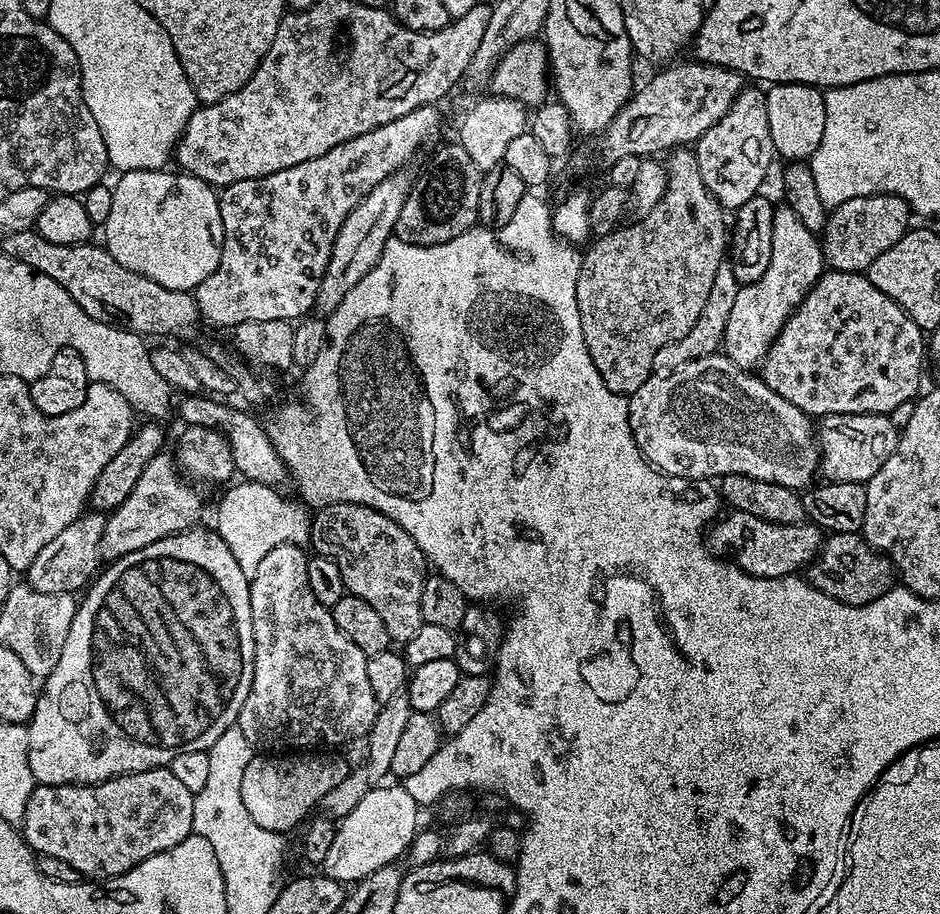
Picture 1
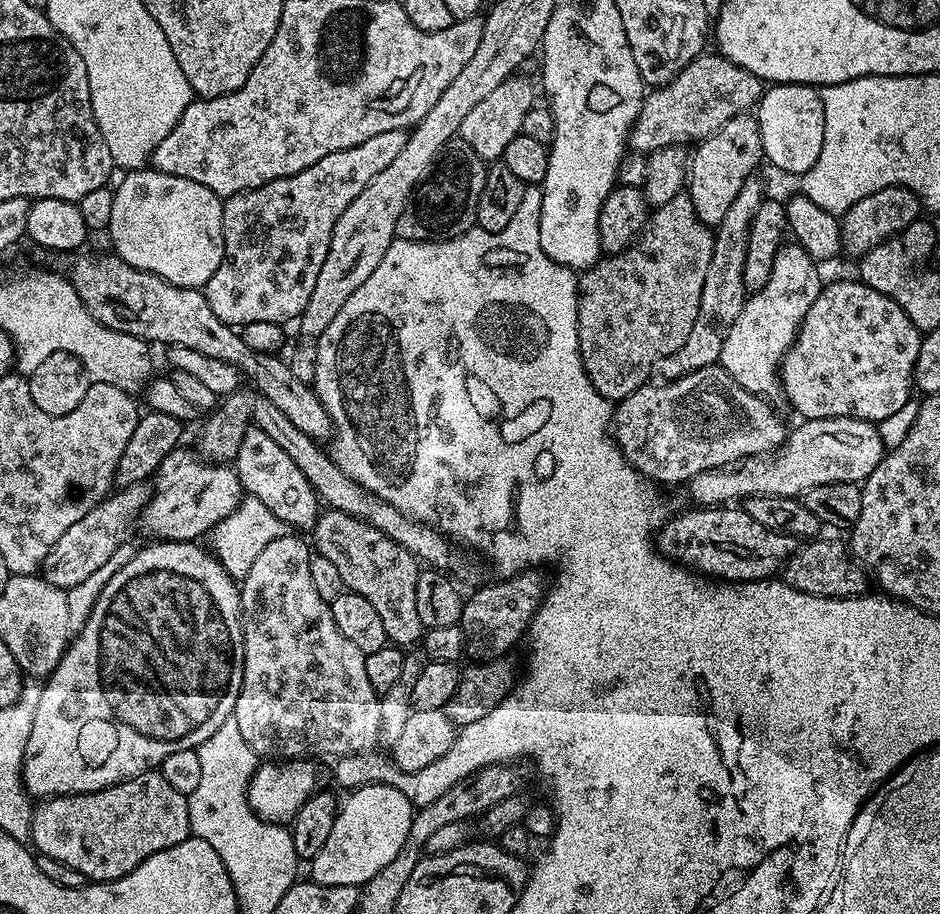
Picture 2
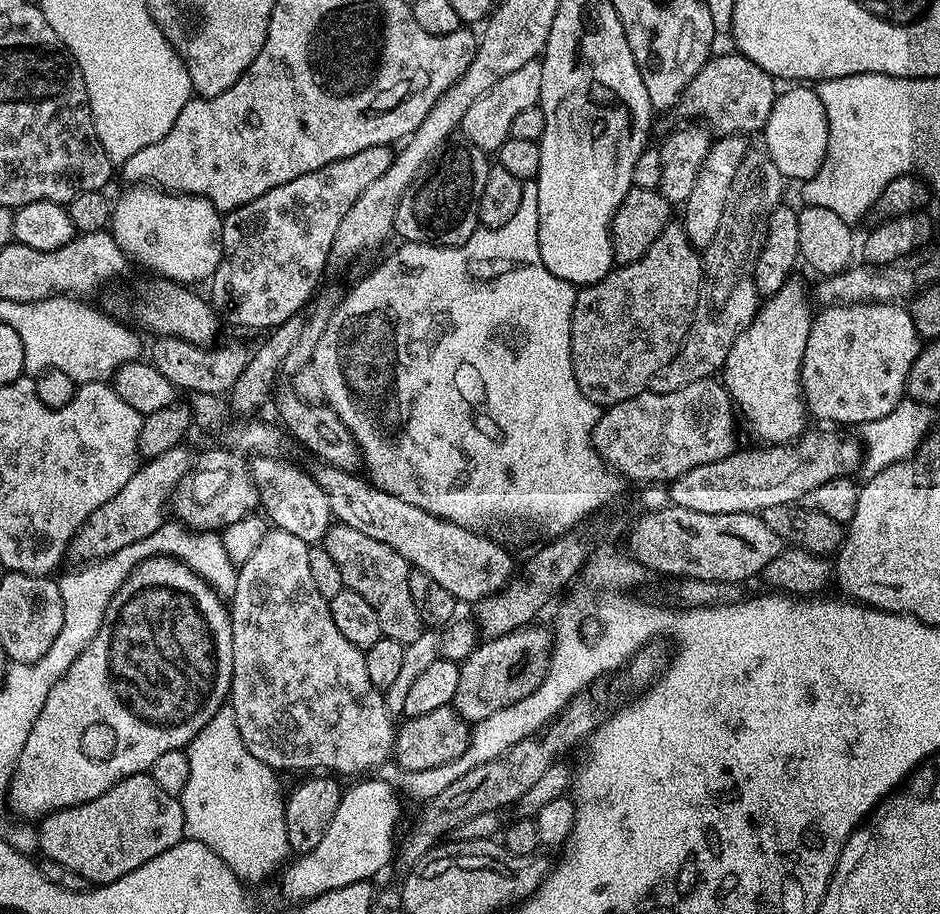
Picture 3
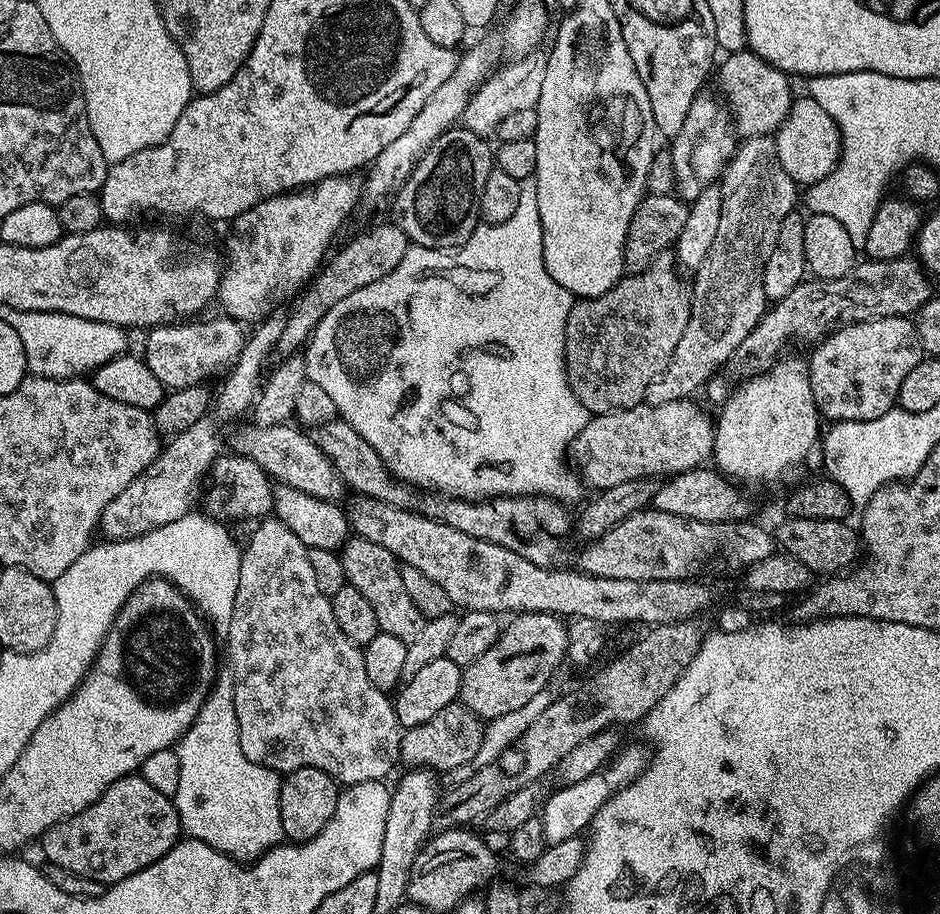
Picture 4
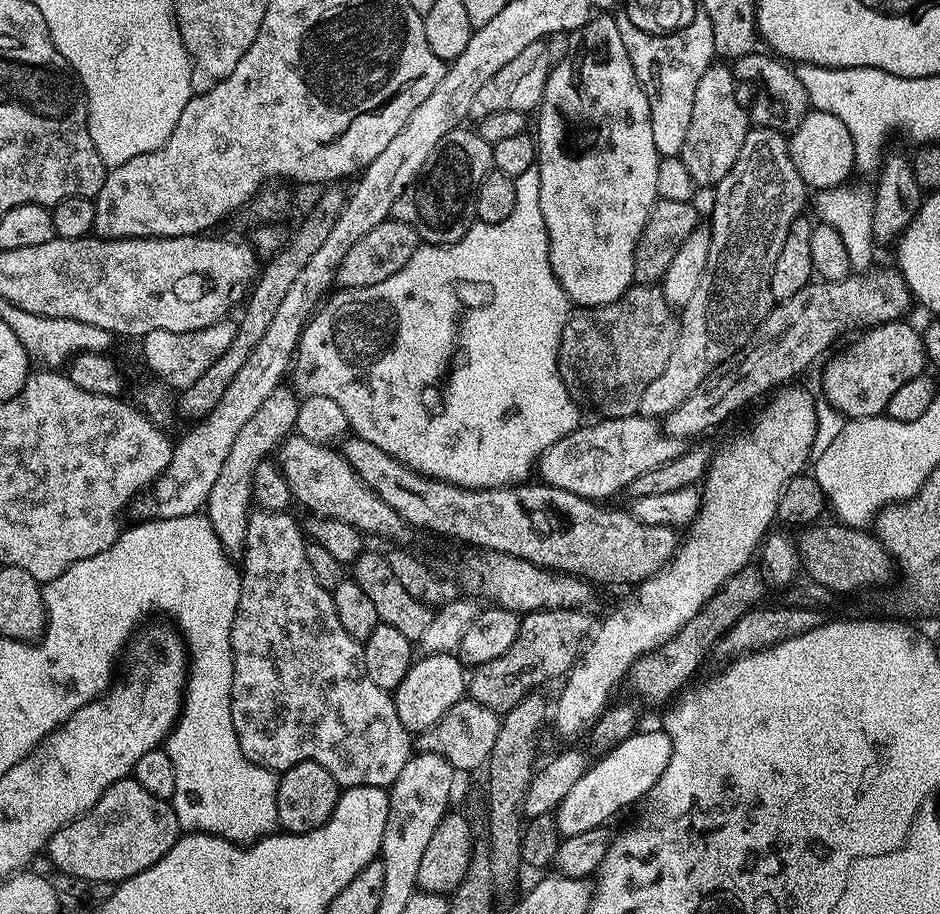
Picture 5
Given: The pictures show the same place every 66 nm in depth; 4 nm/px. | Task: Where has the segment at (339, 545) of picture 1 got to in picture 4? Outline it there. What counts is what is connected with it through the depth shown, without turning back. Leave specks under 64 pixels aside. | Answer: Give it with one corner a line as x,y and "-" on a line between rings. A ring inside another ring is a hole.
353,535
339,549
342,570
348,579
347,584
354,586
370,601
374,614
378,617
378,626
386,634
394,634
394,638
402,638
402,642
414,642
414,637
422,631
424,615
410,602
410,594
406,594
406,586
402,586
400,564
390,558
386,548
366,538

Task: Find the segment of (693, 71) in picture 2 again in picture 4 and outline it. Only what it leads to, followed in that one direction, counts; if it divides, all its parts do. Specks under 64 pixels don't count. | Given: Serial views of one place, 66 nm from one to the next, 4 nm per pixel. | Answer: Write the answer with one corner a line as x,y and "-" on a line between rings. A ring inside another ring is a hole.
751,50
727,53
719,61
714,84
715,80
720,87
719,95
723,103
732,113
732,123
737,137
772,136
782,126
782,122
786,122
794,99
793,81
788,73
778,70
758,54

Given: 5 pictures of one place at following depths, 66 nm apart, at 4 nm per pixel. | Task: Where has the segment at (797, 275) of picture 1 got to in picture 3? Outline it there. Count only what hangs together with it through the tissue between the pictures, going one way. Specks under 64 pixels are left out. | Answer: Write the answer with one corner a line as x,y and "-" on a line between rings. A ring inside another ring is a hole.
796,278
788,279
782,286
782,290
778,290
773,296
767,297
761,303
760,307
756,310
756,316
750,321
748,325
744,327
744,332
738,334
738,338
734,342
734,346
730,346
730,354
726,354
726,362
722,369
722,383
728,390
729,396
732,397
732,403
740,412
744,415
744,420
748,423
748,428
757,436
758,439
762,440
765,445
771,446
774,444
787,444
789,442
795,442
804,435
806,431
806,425
804,423
810,420
808,410
804,406
804,391
800,389
800,367
802,366
802,354
806,354
806,338
810,338
810,326
812,325
814,314
812,309
808,306
808,300
810,304
810,296
804,293
802,285
796,281

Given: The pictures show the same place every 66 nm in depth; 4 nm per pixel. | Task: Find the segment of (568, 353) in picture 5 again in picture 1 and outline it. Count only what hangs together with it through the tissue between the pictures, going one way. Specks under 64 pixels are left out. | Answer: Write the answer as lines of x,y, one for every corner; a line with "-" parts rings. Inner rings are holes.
688,146
671,149
666,156
666,167
666,194
662,194
654,210
610,234
596,236
583,249
584,257
579,257
576,269
576,314
582,318
584,349
590,354
600,380
606,382
610,391
621,394
636,392
653,375
654,354
662,346
678,342
678,338
686,338
694,330
706,298
717,287
716,275
730,246
730,224
727,219
724,221
725,209
706,190
702,174
698,174
695,151

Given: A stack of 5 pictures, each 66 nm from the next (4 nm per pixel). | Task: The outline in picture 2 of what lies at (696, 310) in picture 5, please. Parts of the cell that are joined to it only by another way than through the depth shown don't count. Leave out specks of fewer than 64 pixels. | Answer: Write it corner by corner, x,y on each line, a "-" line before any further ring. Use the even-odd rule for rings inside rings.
753,178
744,183
738,198
734,198
730,210
726,210
726,218
722,218
722,222
715,225
714,254
710,254
710,270
706,270
706,286
702,286
698,318
694,318
694,327
690,329
686,342
682,342
682,346
678,346
674,354
663,356
657,362
654,372
661,381
677,380
694,370
702,370
706,366
716,364
722,354
722,342
726,342
726,334
730,334
730,326
734,326
734,318
742,314
742,306
746,299
742,266
746,262
750,222
758,210
760,201
766,196
758,180

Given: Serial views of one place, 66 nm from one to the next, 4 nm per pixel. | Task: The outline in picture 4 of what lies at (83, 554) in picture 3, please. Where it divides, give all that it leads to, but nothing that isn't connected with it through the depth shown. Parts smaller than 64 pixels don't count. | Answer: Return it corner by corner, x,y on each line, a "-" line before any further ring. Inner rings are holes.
211,415
203,416
190,430
182,430
182,434
171,437
161,447
160,453
102,510
99,535
105,541
138,538
158,526
166,526
166,522
178,522
187,512
197,507
196,495
201,495
202,485
212,471
212,464
222,455
220,448
220,424
212,420

